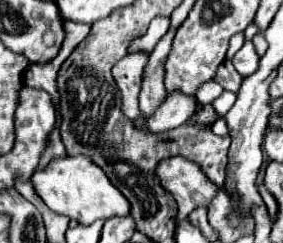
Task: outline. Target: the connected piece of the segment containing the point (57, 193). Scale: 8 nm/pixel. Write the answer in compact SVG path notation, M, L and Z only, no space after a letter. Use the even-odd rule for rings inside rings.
M84 155L54 159L46 167L46 171L36 171L32 175L32 183L36 193L52 211L76 219L80 225L92 225L98 219L108 221L110 217L130 215L130 201L122 197L122 191L118 191L118 187L106 177L106 173Z

